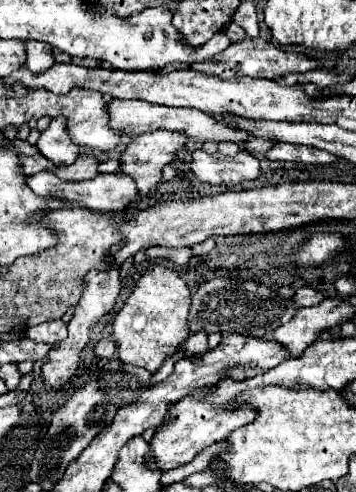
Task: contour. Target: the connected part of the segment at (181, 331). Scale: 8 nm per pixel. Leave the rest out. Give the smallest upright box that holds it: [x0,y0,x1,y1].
[113,266,191,372]

